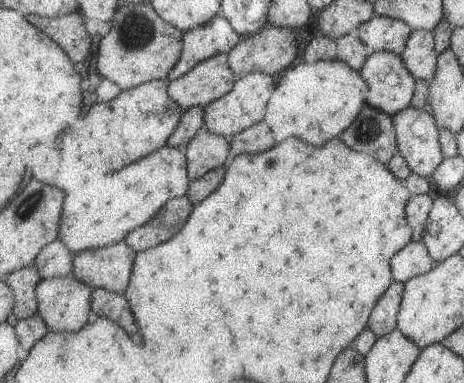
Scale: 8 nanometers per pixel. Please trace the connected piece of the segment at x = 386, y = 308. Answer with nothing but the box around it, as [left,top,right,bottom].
[366,281,403,338]

